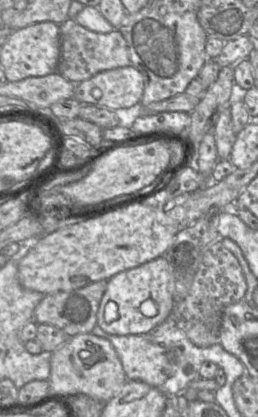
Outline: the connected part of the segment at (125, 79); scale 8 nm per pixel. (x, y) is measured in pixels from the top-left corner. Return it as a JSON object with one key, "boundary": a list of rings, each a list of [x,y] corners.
{"boundary":[[[130,65],[102,71],[76,84],[73,98],[81,104],[92,104],[115,111],[139,104],[143,92],[143,75]]]}

